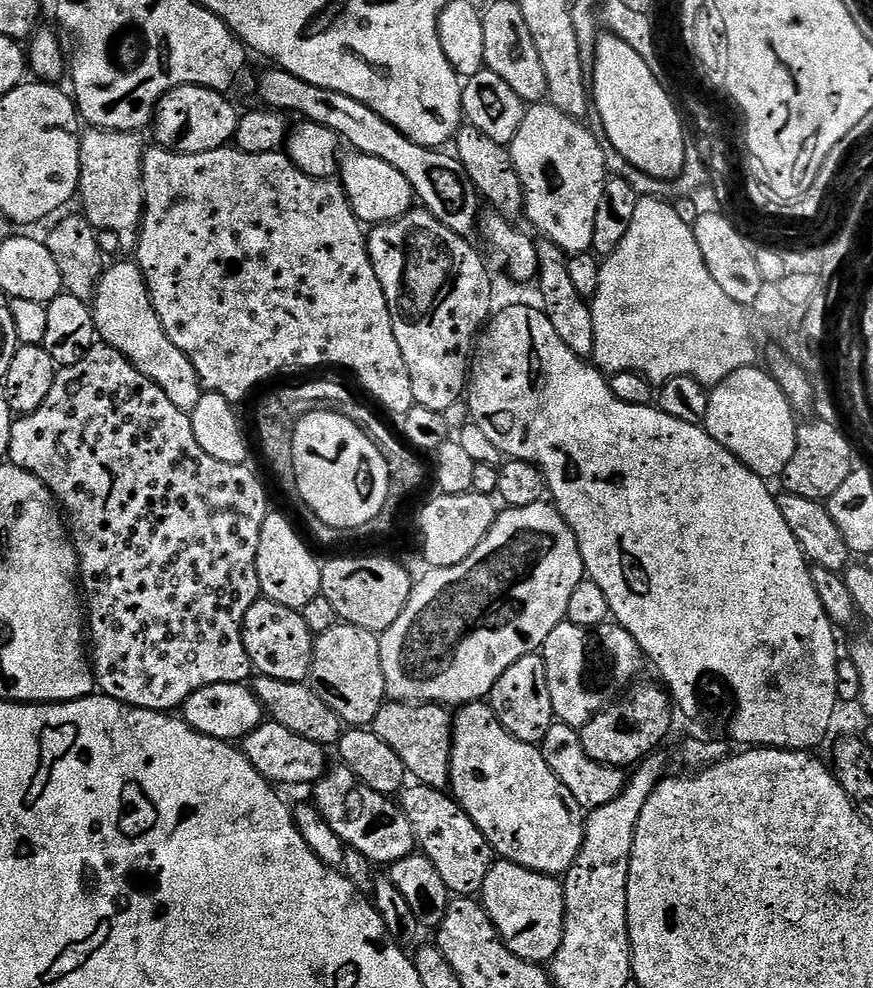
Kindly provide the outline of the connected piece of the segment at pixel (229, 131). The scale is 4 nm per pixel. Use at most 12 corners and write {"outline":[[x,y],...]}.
{"outline":[[197,84],[160,100],[155,143],[206,154],[240,124],[229,97]]}

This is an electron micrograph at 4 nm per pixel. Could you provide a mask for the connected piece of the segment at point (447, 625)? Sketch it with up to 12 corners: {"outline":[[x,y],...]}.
{"outline":[[552,502],[505,507],[379,633],[388,700],[491,697],[586,578]]}

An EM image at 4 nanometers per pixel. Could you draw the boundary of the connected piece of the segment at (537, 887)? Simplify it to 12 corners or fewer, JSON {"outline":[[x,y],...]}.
{"outline":[[497,859],[482,903],[515,956],[541,966],[564,933],[557,877]]}

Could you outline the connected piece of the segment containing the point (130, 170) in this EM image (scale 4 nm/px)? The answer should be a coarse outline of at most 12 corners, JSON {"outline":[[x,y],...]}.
{"outline":[[135,132],[80,138],[78,204],[135,249],[144,153]]}

